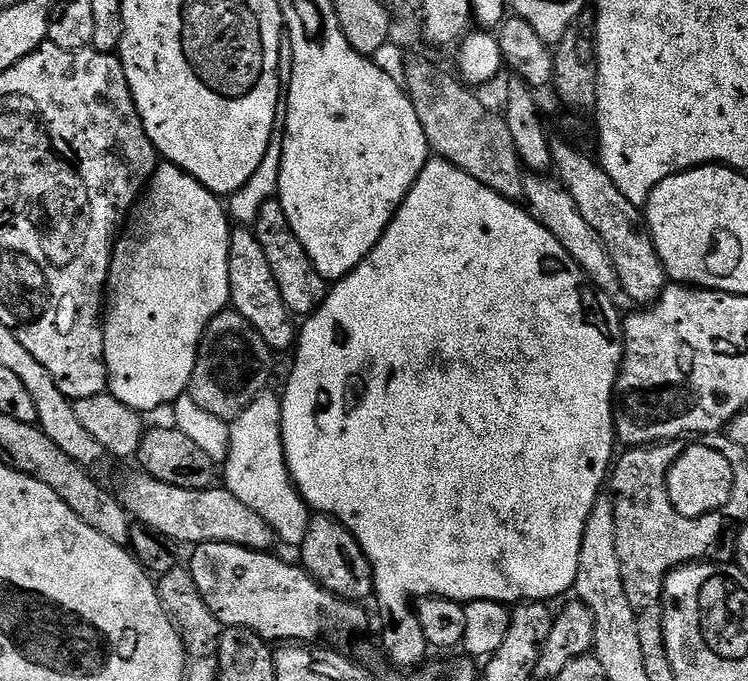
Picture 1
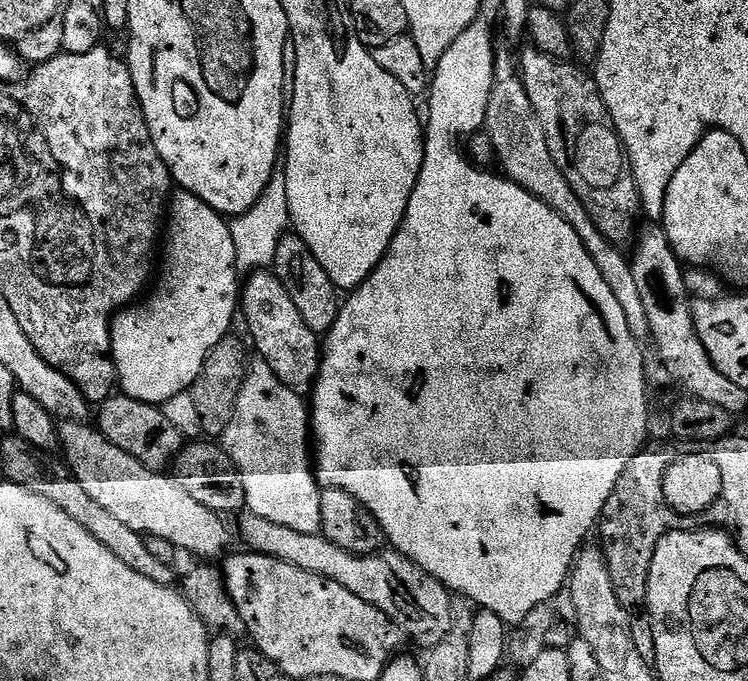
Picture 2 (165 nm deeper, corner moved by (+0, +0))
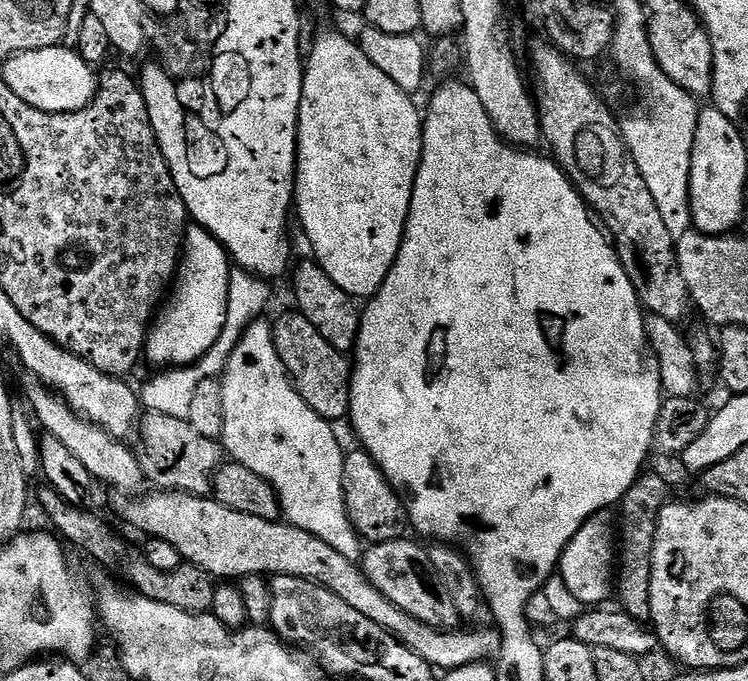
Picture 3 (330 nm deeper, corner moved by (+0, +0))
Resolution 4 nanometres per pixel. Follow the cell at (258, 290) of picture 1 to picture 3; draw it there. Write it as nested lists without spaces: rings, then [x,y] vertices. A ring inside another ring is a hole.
[[[299,312],[275,320],[273,332],[275,349],[289,376],[295,381],[299,396],[324,420],[337,422],[343,417],[345,419],[349,415],[352,369],[347,355],[326,342],[326,338]]]

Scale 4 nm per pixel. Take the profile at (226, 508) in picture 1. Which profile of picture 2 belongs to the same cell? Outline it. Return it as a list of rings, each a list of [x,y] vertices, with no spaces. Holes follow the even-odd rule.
[[[245,511],[240,518],[240,536],[247,551],[273,556],[290,562],[290,566],[298,566],[298,570],[306,570],[306,574],[318,574],[330,578],[330,582],[338,582],[338,586],[350,590],[350,594],[362,598],[362,602],[382,610],[421,650],[438,646],[438,642],[450,634],[453,597],[438,578],[426,574],[422,566],[410,562],[401,552],[388,550],[375,556],[359,556],[342,550],[342,546],[334,546],[323,534],[302,534],[278,526],[278,522],[258,518],[258,514],[250,511]]]

